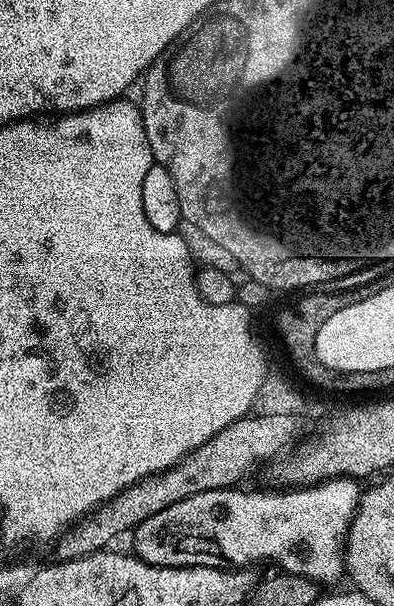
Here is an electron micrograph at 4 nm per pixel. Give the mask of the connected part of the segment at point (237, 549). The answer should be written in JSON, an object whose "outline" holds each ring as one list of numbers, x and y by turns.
{"outline":[[336,477,323,480,319,484,288,488,286,492,268,494,266,492,247,492,244,486,206,490,166,510,158,510,146,518,131,533,131,551,139,560,163,568,230,568,248,570,252,564,269,560,277,564,281,573,300,576,317,586,336,584,346,576,344,566,344,542,348,539,348,527,360,504,362,488,355,479]]}

